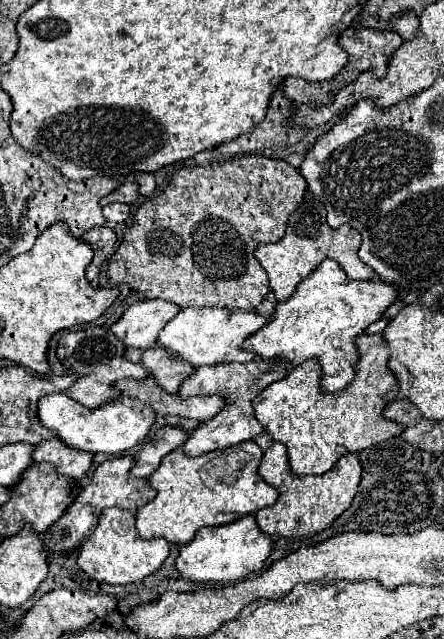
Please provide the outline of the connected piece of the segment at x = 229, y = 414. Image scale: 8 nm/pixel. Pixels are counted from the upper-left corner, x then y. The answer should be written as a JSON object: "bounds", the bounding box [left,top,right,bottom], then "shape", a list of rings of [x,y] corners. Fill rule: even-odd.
{"bounds":[181,358,287,456],"shape":[[[255,358],[247,364],[239,362],[223,362],[217,366],[201,366],[197,372],[185,380],[185,386],[181,386],[181,396],[209,396],[209,394],[225,394],[227,406],[211,420],[201,422],[189,436],[189,440],[181,446],[181,450],[187,450],[189,456],[201,456],[207,452],[213,452],[217,448],[229,448],[237,446],[245,440],[253,440],[255,436],[263,434],[263,424],[255,418],[253,412],[253,398],[265,390],[275,380],[281,380],[287,374],[285,360],[277,358],[273,362],[263,362],[261,358]]]}

